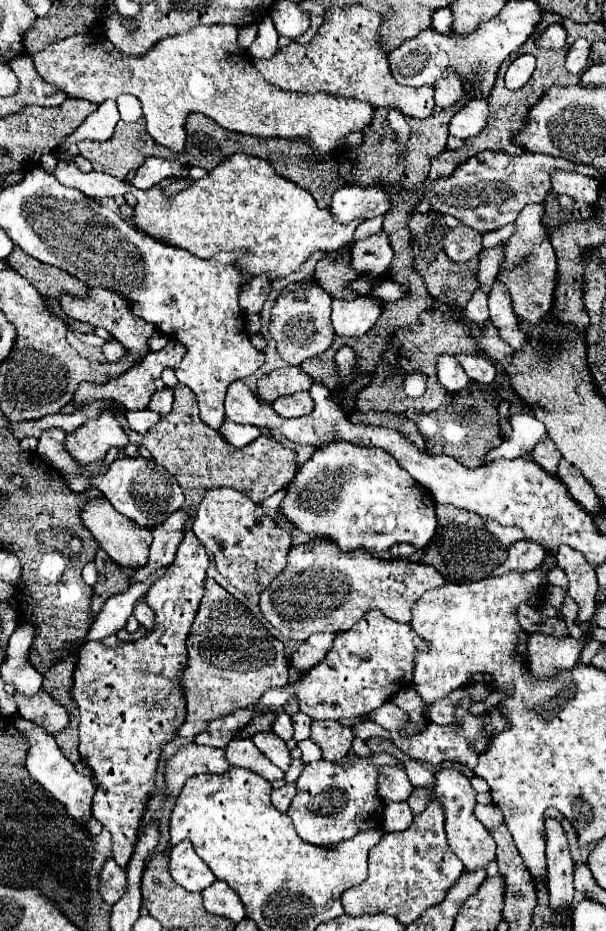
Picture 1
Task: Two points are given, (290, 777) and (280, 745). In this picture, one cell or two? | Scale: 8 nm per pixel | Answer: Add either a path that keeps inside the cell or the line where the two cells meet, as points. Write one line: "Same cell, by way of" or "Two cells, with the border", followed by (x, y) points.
Two cells, with the border (285, 773), (287, 773), (287, 771), (289, 770), (294, 758)

